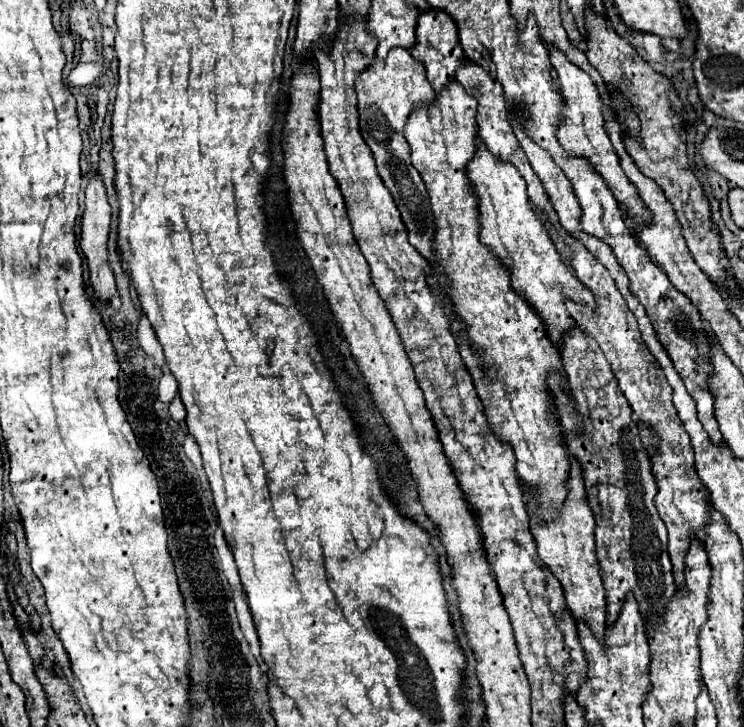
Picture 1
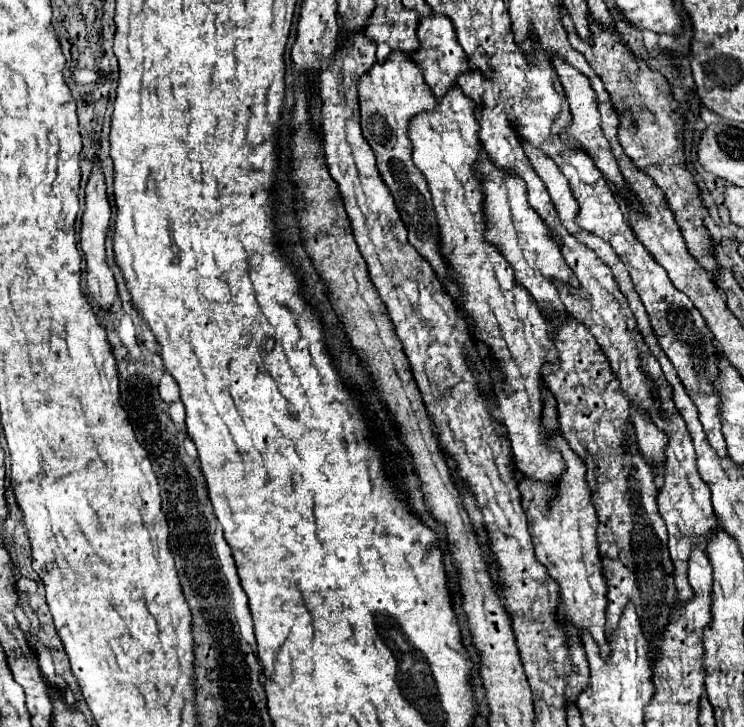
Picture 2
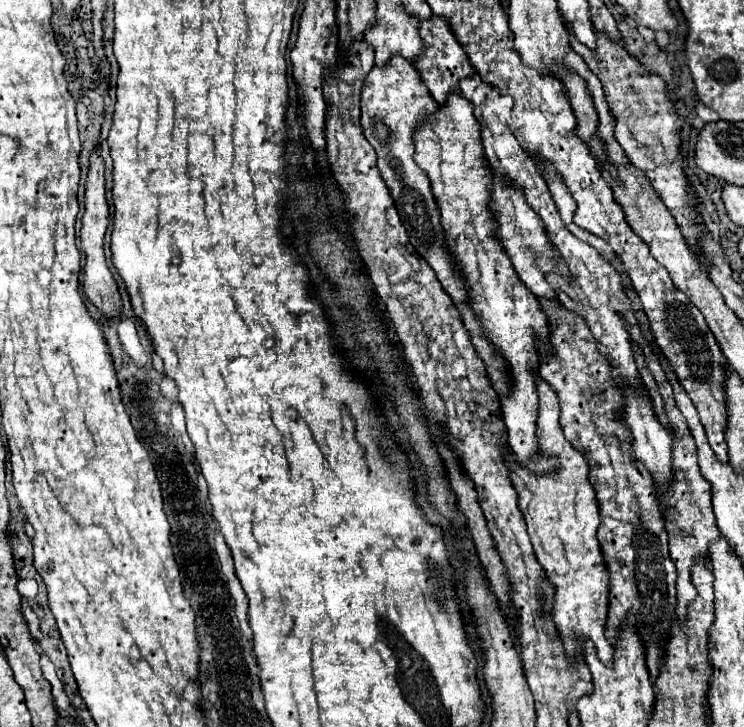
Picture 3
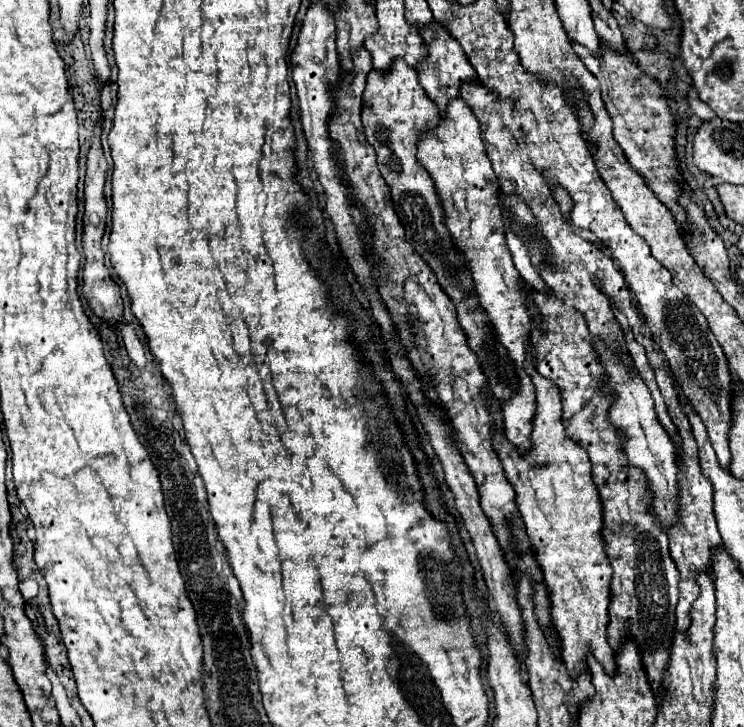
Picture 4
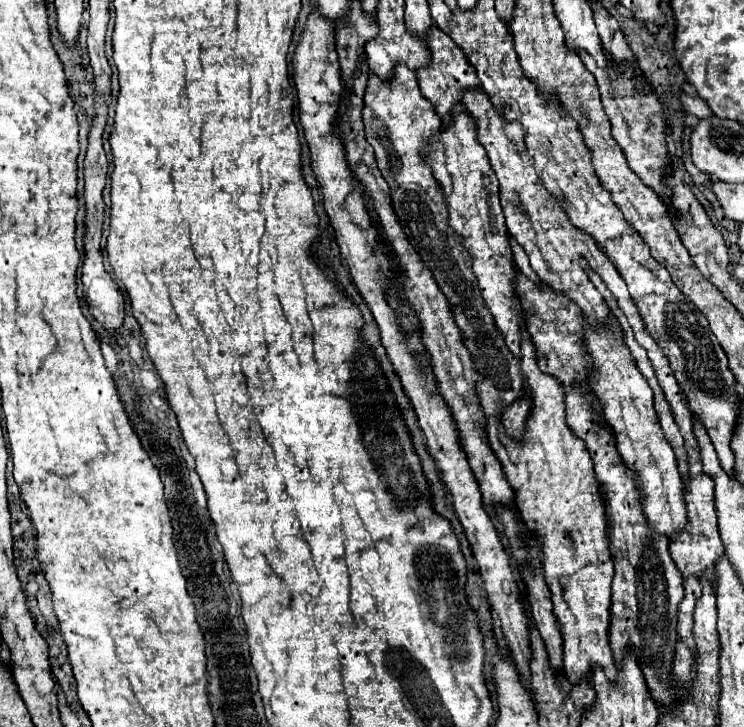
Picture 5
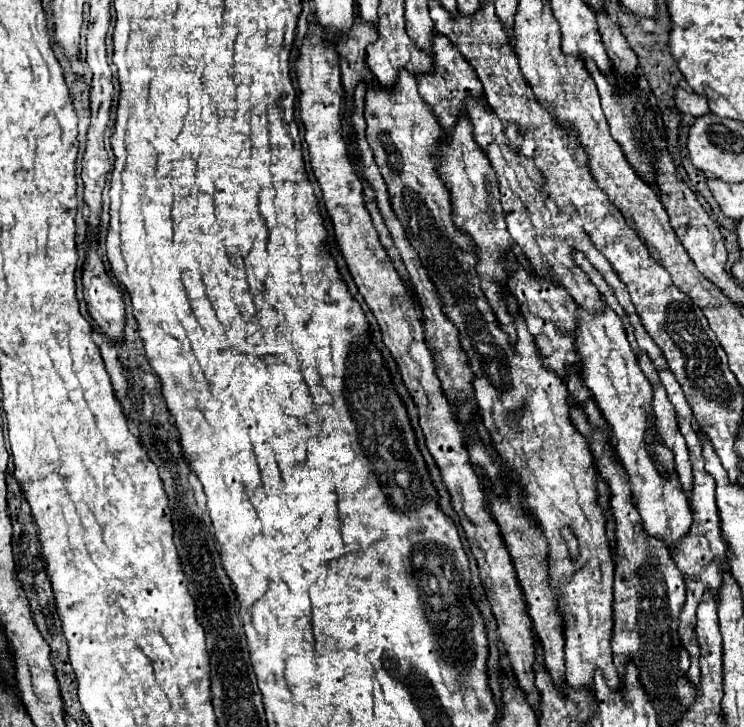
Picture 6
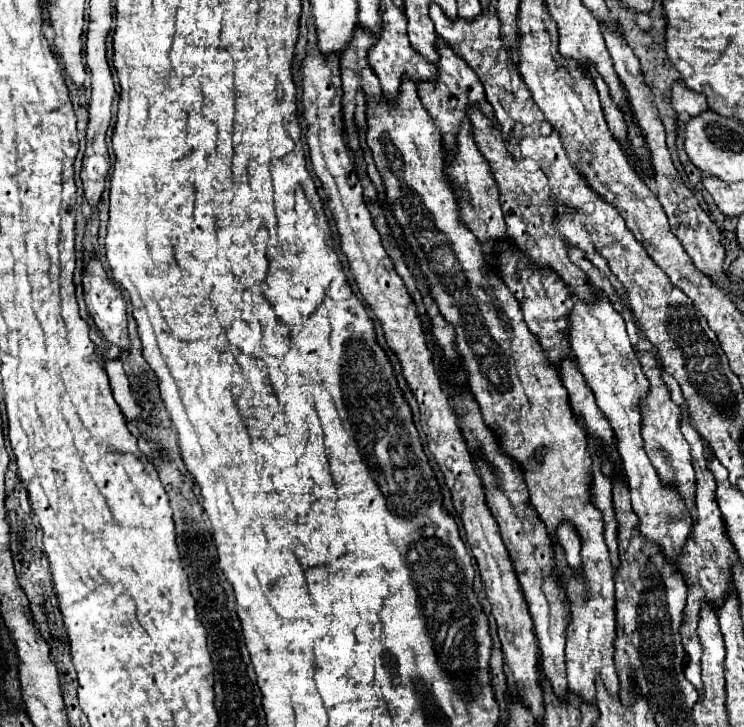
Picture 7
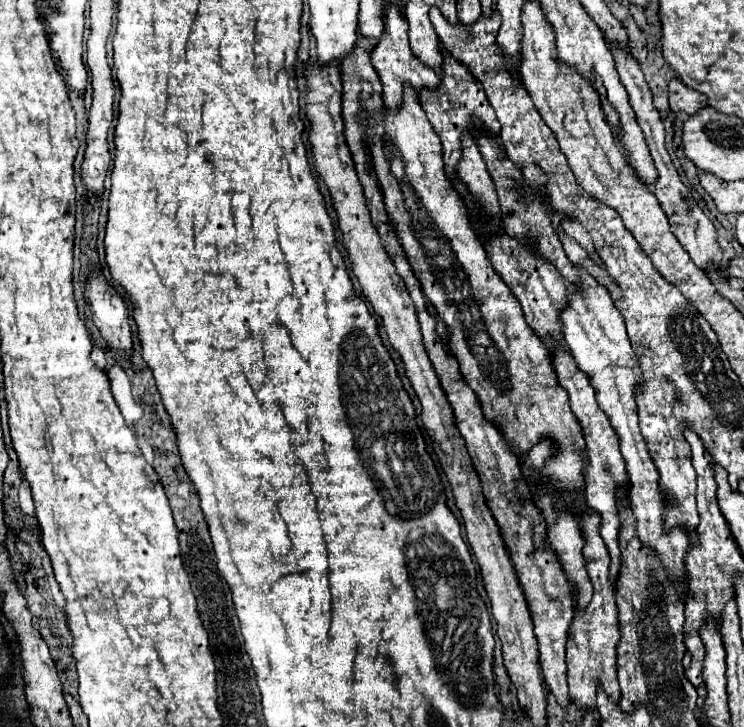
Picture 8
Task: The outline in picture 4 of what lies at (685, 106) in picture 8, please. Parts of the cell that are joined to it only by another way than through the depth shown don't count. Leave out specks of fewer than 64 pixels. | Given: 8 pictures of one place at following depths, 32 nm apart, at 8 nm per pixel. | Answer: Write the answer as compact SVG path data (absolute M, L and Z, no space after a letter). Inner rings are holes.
M690 98L690 108L692 108L692 112L694 112L698 118L702 118L702 120L712 120L712 118L716 118L716 114L714 114L702 100L698 100L698 98Z

